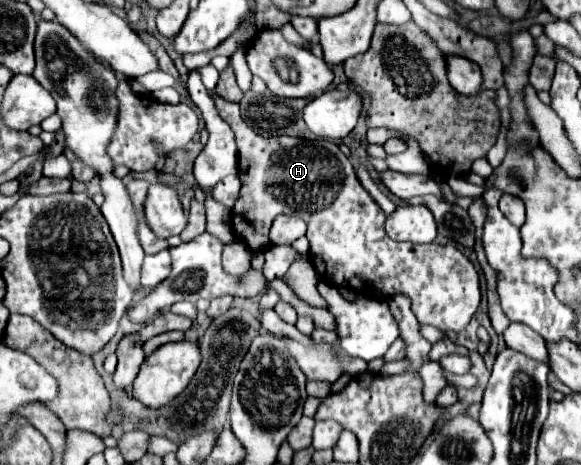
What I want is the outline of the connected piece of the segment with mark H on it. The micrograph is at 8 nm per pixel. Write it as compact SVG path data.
M210 92L216 110L230 124L238 144L238 168L242 190L232 208L234 234L250 252L268 248L268 230L278 214L300 216L308 224L310 258L322 280L348 286L376 298L404 292L412 300L412 312L420 324L440 328L444 334L460 332L480 304L478 272L452 244L396 242L386 230L386 214L364 192L352 162L332 140L302 140L292 136L262 138L240 116L238 104Z

